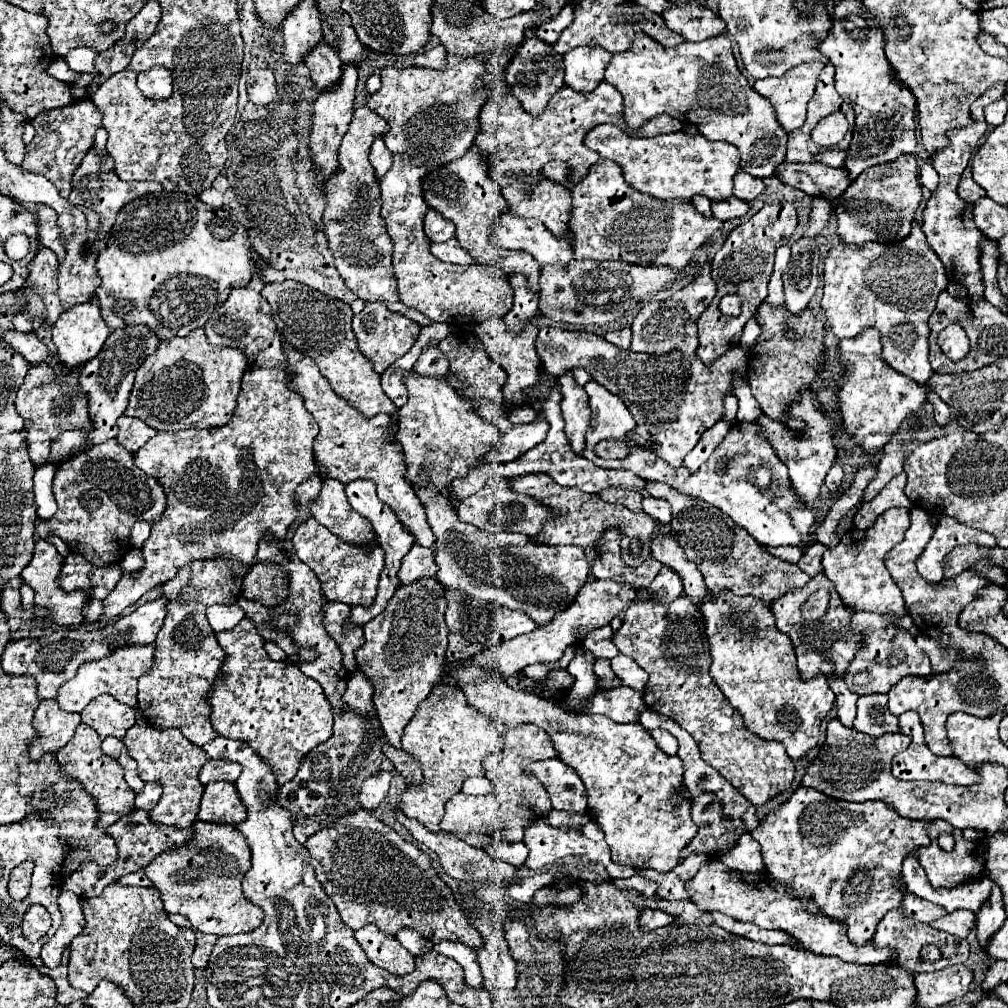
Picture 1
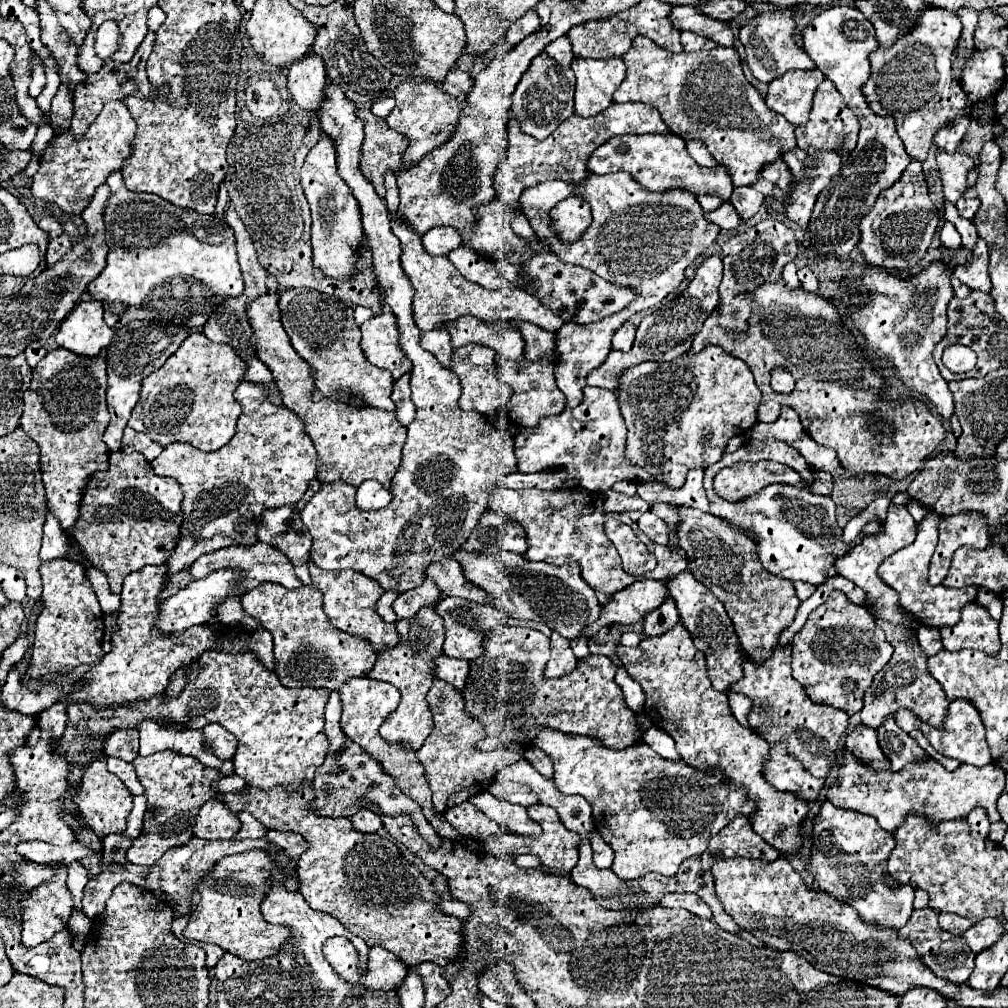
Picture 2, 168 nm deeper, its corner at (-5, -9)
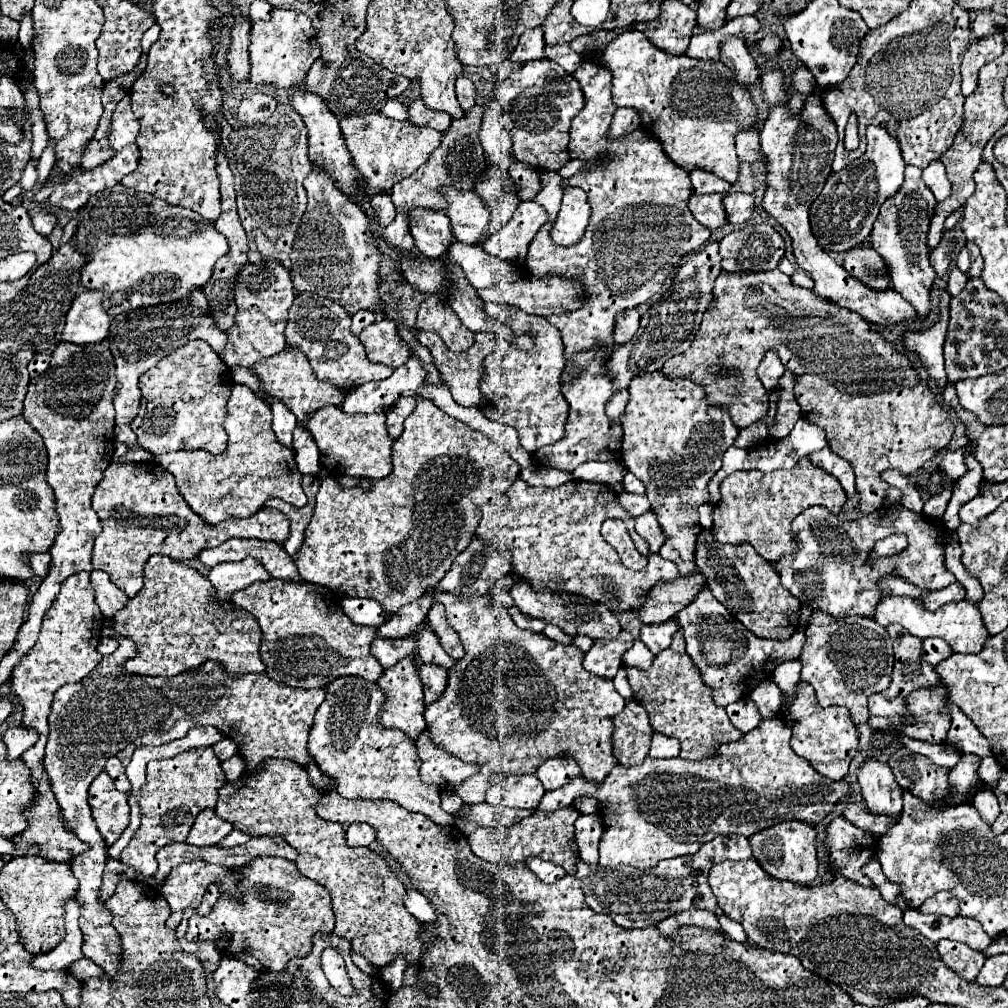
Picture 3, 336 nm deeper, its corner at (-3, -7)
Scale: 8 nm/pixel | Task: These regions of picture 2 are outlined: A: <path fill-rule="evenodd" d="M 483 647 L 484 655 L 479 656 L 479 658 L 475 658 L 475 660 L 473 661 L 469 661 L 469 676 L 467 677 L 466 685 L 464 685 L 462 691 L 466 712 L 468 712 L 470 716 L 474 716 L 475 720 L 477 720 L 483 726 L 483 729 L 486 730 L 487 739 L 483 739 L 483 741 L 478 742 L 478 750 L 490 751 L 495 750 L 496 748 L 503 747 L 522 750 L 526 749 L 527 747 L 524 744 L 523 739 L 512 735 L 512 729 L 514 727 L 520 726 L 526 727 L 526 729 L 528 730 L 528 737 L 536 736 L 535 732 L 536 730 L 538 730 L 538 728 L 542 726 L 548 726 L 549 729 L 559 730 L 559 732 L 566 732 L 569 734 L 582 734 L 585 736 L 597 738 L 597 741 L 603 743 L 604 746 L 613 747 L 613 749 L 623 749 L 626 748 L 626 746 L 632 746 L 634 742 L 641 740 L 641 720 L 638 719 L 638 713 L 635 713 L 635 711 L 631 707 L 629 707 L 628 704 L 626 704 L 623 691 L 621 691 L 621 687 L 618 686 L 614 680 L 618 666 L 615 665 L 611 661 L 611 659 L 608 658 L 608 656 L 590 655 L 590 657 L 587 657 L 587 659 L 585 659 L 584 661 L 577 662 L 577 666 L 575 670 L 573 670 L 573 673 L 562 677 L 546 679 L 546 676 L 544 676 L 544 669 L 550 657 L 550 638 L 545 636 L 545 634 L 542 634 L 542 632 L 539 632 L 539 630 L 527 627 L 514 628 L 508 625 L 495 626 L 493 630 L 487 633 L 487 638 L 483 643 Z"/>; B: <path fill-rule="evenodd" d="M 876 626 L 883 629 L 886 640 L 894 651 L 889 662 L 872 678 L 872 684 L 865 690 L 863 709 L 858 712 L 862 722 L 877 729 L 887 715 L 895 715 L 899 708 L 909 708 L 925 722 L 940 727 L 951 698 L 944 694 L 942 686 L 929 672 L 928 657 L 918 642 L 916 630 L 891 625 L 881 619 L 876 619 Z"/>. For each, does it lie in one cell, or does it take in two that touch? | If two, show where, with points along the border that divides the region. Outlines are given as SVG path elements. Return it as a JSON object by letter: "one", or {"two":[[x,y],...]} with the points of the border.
{"A":"one","B":"one"}

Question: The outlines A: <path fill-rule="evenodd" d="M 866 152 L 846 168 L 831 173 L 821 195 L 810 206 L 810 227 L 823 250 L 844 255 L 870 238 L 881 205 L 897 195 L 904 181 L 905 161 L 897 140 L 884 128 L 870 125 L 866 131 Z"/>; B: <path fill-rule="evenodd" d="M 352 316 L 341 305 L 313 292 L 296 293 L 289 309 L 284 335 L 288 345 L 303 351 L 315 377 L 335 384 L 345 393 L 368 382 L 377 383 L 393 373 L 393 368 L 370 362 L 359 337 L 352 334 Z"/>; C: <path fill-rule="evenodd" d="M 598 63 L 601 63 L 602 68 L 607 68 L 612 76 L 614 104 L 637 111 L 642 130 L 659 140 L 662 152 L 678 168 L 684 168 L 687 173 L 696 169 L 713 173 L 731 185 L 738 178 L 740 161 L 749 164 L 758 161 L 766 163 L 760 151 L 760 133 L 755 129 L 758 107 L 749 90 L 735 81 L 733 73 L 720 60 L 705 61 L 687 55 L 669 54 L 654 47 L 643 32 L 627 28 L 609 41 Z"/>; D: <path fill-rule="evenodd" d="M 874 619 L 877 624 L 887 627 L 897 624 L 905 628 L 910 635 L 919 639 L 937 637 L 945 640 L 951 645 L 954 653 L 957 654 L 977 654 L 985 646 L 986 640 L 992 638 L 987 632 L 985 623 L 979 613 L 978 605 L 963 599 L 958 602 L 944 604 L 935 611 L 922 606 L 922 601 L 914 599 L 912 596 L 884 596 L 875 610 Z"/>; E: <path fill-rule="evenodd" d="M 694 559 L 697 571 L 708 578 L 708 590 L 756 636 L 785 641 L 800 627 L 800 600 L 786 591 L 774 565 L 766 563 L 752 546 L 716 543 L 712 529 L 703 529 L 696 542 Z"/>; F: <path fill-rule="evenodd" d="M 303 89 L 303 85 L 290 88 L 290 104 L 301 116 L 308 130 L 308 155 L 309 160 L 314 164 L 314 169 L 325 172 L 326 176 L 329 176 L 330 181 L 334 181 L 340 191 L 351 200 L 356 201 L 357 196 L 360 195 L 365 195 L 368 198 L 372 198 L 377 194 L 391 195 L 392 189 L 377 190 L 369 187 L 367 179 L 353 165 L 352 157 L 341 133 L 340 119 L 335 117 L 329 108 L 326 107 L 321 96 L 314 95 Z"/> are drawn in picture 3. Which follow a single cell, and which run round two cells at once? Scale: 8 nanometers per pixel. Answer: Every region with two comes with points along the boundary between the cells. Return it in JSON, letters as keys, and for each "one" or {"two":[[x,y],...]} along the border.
{"A":"one","B":"one","C":{"two":[[754,128],[742,126],[736,132],[733,140],[734,152],[740,160]]},"D":"one","E":"one","F":"one"}

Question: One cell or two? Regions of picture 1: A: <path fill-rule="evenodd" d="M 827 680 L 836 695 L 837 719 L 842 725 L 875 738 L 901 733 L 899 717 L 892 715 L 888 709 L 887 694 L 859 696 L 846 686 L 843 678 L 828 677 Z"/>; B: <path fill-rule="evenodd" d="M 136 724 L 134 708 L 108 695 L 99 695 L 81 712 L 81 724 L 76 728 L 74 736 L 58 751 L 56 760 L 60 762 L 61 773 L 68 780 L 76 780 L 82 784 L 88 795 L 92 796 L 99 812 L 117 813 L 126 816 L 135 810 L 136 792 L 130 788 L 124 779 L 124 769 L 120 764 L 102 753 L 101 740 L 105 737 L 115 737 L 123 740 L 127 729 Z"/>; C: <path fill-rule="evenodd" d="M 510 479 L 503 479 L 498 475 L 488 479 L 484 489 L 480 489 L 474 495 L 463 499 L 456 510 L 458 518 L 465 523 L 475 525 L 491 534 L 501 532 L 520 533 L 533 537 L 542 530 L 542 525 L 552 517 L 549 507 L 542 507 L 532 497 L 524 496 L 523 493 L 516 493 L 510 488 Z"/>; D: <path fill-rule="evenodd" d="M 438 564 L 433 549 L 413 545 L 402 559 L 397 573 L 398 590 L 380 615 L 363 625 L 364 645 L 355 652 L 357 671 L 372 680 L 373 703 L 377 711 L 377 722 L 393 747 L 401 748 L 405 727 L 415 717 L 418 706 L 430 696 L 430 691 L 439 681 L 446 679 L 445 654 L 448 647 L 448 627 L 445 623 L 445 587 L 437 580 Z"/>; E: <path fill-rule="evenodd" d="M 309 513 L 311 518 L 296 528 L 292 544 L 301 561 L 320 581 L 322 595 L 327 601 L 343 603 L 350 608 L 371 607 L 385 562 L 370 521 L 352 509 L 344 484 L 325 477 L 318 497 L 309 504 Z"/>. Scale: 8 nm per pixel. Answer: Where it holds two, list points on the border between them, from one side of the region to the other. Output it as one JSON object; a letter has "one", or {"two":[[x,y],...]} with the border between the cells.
{"A":{"two":[[859,696],[856,702],[856,713],[852,721],[853,727]]},"B":{"two":[[81,724],[83,723],[93,728],[98,733],[100,740]]},"C":"one","D":{"two":[[435,578],[421,578],[409,584],[399,586]]},"E":{"two":[[311,518],[349,544],[359,547],[365,545],[368,547],[376,542]]}}

